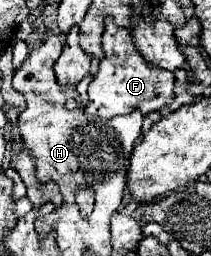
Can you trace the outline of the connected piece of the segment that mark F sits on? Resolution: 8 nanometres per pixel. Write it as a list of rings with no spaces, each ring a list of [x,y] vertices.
[[[105,19],[103,51],[105,57],[99,65],[99,73],[89,85],[89,105],[85,109],[87,115],[113,119],[135,109],[139,109],[143,115],[149,115],[153,111],[165,113],[167,105],[173,103],[175,79],[173,75],[169,75],[169,71],[157,71],[157,67],[149,67],[145,59],[141,59],[141,53],[135,49],[129,29],[119,27],[113,19]]]

